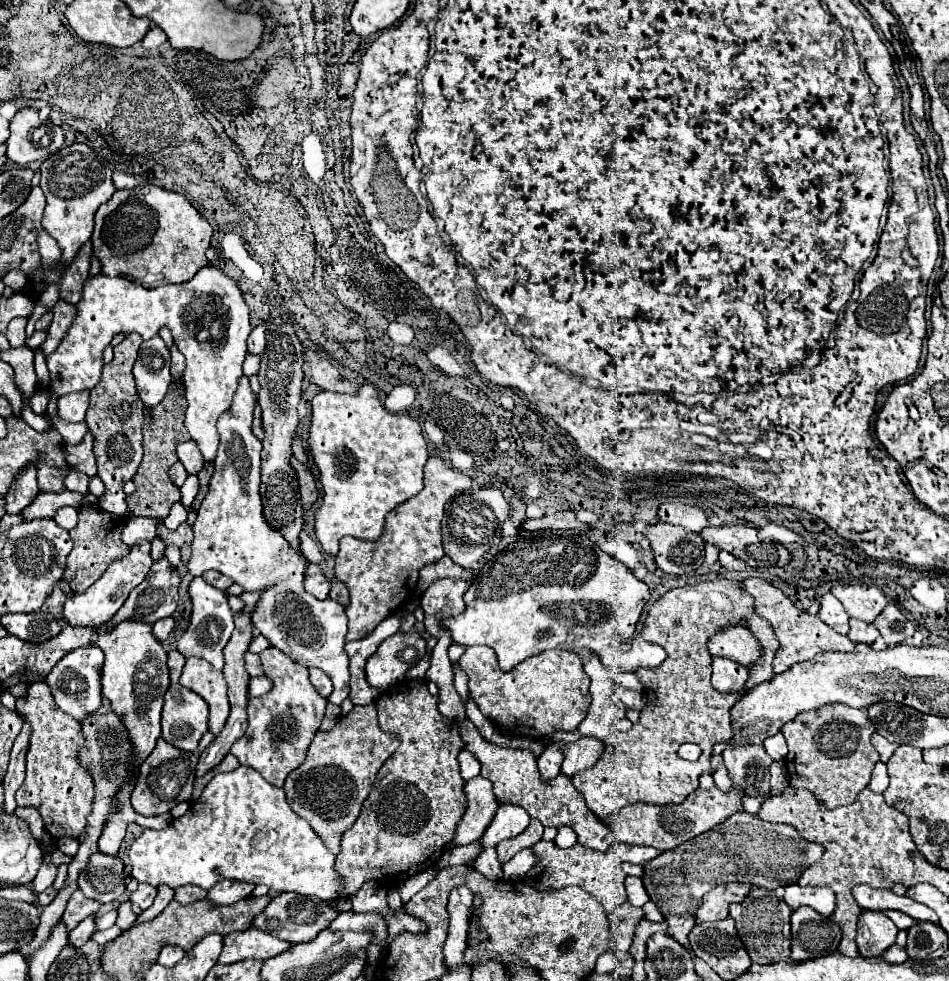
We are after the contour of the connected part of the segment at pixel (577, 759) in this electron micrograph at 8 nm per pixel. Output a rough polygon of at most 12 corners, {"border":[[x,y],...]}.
{"border":[[589,736],[565,748],[561,772],[575,776],[595,766],[601,742]]}

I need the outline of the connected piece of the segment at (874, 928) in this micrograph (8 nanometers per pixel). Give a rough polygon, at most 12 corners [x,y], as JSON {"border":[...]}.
{"border":[[865,910],[857,928],[859,956],[881,956],[895,944],[897,926]]}

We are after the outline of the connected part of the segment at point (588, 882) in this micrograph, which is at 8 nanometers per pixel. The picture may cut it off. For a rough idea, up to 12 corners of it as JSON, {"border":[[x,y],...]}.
{"border":[[537,842],[523,878],[543,890],[581,886],[605,914],[627,900],[621,864],[581,844]]}

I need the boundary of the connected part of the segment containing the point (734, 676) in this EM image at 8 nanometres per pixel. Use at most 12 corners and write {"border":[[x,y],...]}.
{"border":[[713,658],[713,686],[739,692],[749,670],[727,658]]}

